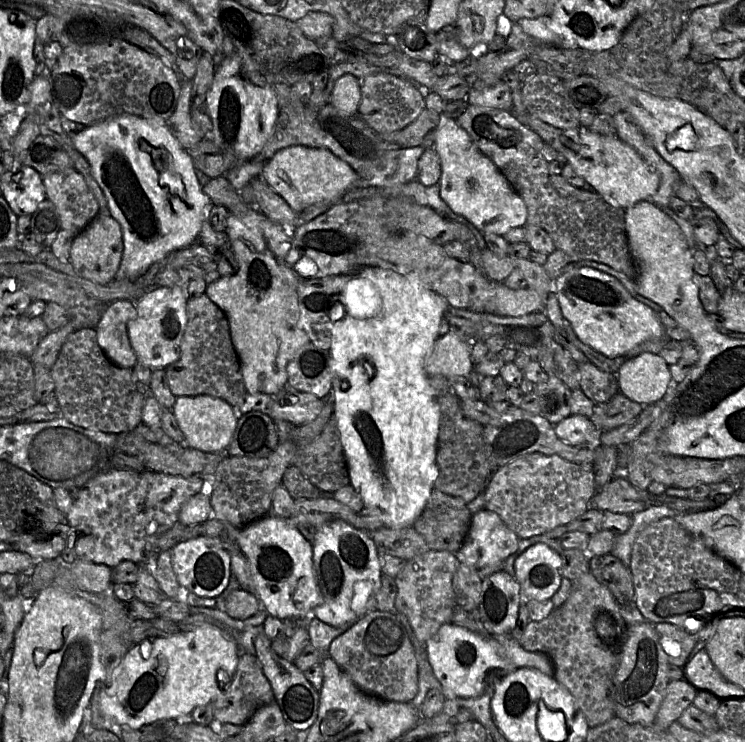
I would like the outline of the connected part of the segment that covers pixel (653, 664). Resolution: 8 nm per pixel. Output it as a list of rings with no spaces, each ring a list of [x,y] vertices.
[[[643,622],[627,626],[610,689],[615,716],[628,724],[652,726],[670,682],[668,667],[668,657],[654,624]]]

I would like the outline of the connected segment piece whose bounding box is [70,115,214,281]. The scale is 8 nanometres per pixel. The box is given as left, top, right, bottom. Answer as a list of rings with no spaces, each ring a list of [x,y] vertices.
[[[121,115],[86,126],[70,138],[70,141],[89,162],[93,175],[106,197],[109,215],[122,229],[124,250],[115,280],[136,280],[154,263],[197,241],[202,225],[209,220],[214,204],[203,192],[196,178],[192,157],[173,135],[168,122]]]

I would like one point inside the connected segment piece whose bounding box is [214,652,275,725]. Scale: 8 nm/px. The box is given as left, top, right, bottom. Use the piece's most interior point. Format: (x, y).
(249, 689)

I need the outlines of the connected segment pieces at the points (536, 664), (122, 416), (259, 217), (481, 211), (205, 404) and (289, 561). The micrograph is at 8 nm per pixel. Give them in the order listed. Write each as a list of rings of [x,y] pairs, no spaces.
[[[452,622],[439,628],[425,645],[433,674],[442,689],[448,689],[460,698],[478,697],[484,692],[487,676],[494,669],[510,673],[522,667],[529,667],[554,676],[553,663],[545,653],[526,651],[510,635],[492,637],[493,639],[486,639]]]
[[[94,328],[79,329],[64,342],[57,360],[51,369],[55,384],[55,396],[58,399],[60,413],[72,424],[84,429],[109,434],[124,434],[134,430],[142,423],[142,409],[150,396],[150,386],[139,382],[133,369],[122,368],[115,364],[101,349]]]
[[[251,206],[245,215],[230,212],[226,233],[238,262],[238,272],[230,277],[221,277],[209,284],[206,294],[227,316],[233,346],[239,357],[247,393],[276,395],[287,384],[287,365],[297,351],[310,343],[300,326],[298,284],[302,279],[294,270],[300,260],[300,251],[294,244],[292,233],[286,227],[270,220]]]
[[[442,116],[434,132],[433,148],[440,158],[442,170],[440,196],[452,211],[467,219],[481,233],[493,233],[503,236],[511,229],[525,227],[528,213],[524,200],[512,188],[507,178],[493,161],[479,150],[469,134],[458,125],[456,119]]]
[[[209,395],[177,397],[172,413],[187,447],[209,453],[227,453],[237,422],[238,411],[226,401]]]
[[[266,515],[239,529],[238,546],[248,562],[257,597],[266,612],[280,620],[308,619],[314,608],[322,602],[313,565],[313,546],[311,543],[295,526],[288,524],[285,519],[273,515]]]

